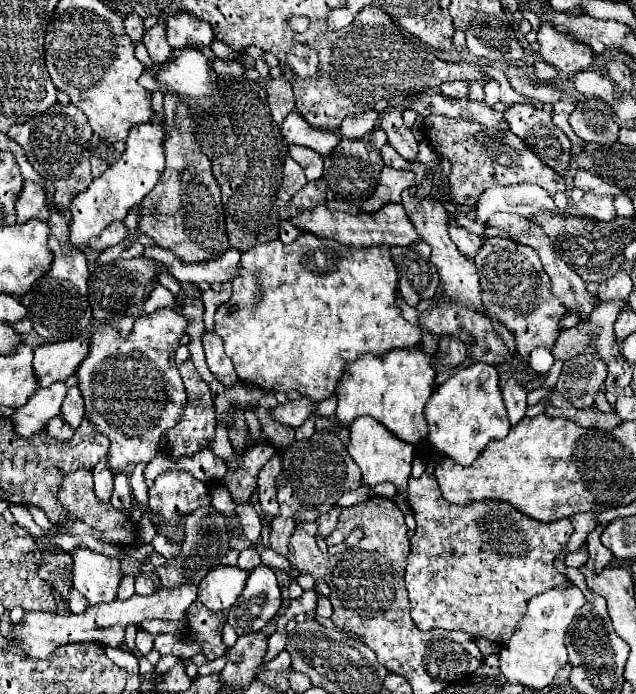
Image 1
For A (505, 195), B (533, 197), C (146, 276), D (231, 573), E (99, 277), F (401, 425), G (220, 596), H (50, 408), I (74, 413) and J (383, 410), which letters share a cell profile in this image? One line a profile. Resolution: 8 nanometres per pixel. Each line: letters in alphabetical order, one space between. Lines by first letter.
A B
C E
D G
F J
H
I

